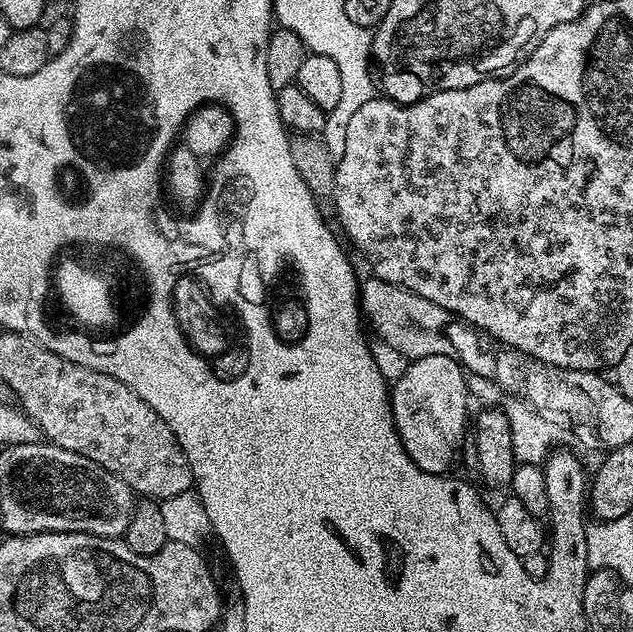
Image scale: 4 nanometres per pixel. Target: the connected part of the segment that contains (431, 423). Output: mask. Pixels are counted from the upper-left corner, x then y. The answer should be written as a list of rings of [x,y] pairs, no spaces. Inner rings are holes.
[[[432,354],[412,359],[407,372],[403,372],[403,376],[399,376],[399,380],[392,383],[391,401],[397,435],[401,437],[407,456],[423,472],[449,474],[461,454],[460,446],[467,442],[465,421],[469,418],[469,402],[471,403],[467,374],[460,361],[453,354]]]

